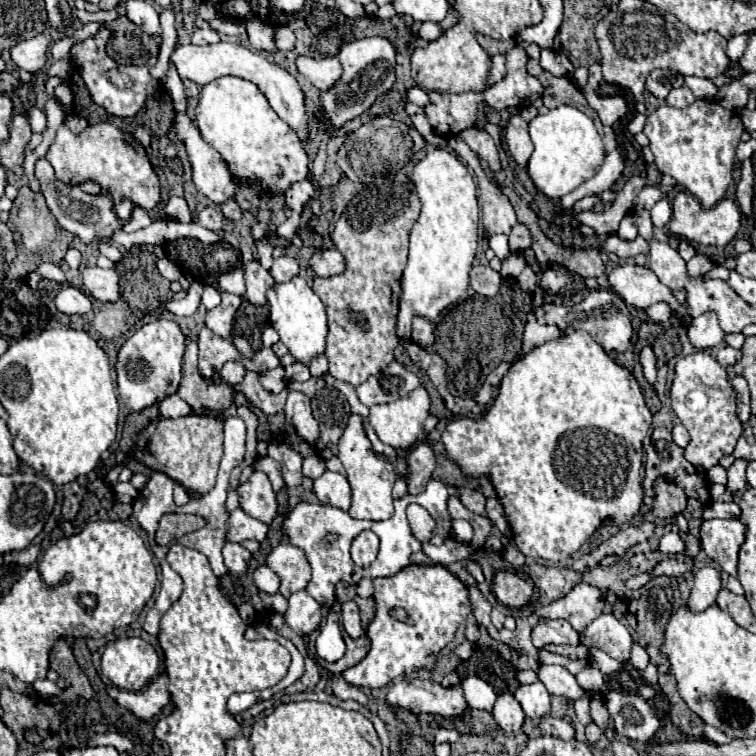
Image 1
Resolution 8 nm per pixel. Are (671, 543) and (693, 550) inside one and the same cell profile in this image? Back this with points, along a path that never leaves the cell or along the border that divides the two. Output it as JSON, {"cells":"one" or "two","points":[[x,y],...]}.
{"cells":"two","points":[[669,529],[672,532],[678,532],[682,540],[684,540],[684,543],[686,544],[686,551],[684,551],[683,556]]}

